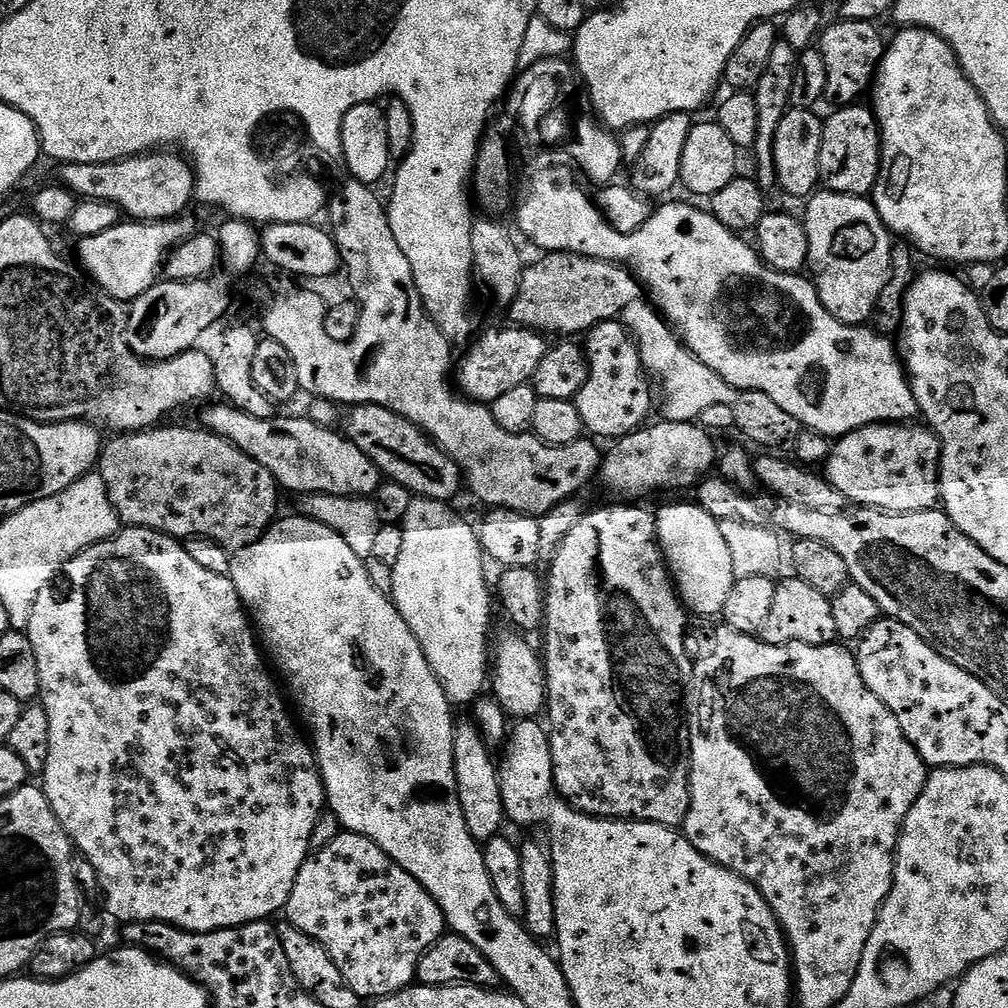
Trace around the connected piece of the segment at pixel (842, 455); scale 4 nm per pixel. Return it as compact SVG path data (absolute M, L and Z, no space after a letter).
M916 422L871 424L839 437L822 465L823 475L843 494L845 501L856 506L889 514L933 511L940 504L940 439L931 428L918 425Z

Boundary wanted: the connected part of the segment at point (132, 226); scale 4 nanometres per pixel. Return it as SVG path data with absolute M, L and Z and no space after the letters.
M184 214L174 220L153 220L151 222L121 222L102 234L85 236L79 241L79 267L89 280L94 281L106 294L121 302L138 299L161 279L164 265L170 253L185 244L198 228Z

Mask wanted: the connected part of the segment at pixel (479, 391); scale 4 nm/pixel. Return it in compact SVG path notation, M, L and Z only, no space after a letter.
M507 326L508 328L492 328L489 332L484 332L480 336L480 341L469 350L464 356L464 361L459 361L458 367L454 372L454 380L458 385L459 395L465 400L474 403L490 406L506 390L514 390L514 386L522 386L531 381L534 370L538 370L538 362L550 347L549 341L539 332L533 332L531 328L521 328L519 326Z

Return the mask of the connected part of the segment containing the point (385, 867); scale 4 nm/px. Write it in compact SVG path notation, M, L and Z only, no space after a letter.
M347 830L341 831L330 846L313 851L302 870L298 870L286 920L322 945L326 954L334 958L345 984L361 998L393 996L403 988L413 987L420 959L446 932L444 911L436 905L436 899L377 844Z

